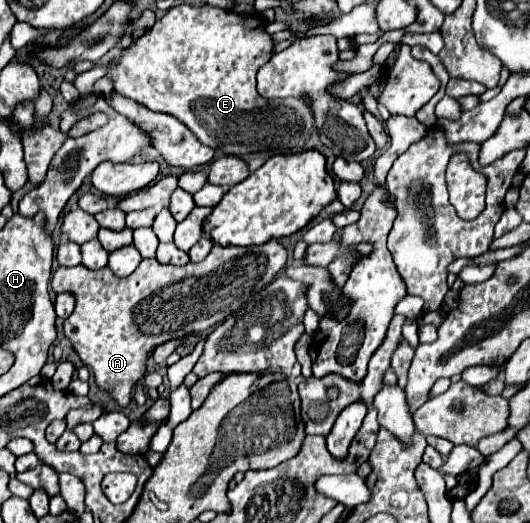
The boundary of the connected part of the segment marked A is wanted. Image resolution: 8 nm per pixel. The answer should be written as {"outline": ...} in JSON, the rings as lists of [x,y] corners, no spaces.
{"outline":[[[273,238],[261,246],[219,246],[215,244],[211,254],[203,262],[189,262],[185,266],[161,264],[157,260],[141,260],[137,270],[127,278],[115,276],[107,266],[99,270],[91,270],[83,264],[73,268],[59,266],[53,274],[51,286],[63,286],[65,292],[75,294],[75,310],[65,320],[65,336],[71,340],[75,352],[85,362],[85,366],[93,372],[95,382],[101,390],[109,392],[109,396],[119,406],[129,406],[135,384],[145,374],[145,364],[149,354],[163,342],[187,336],[191,332],[201,332],[211,328],[213,324],[225,320],[233,312],[237,312],[251,296],[263,290],[285,266],[287,250]]]}

